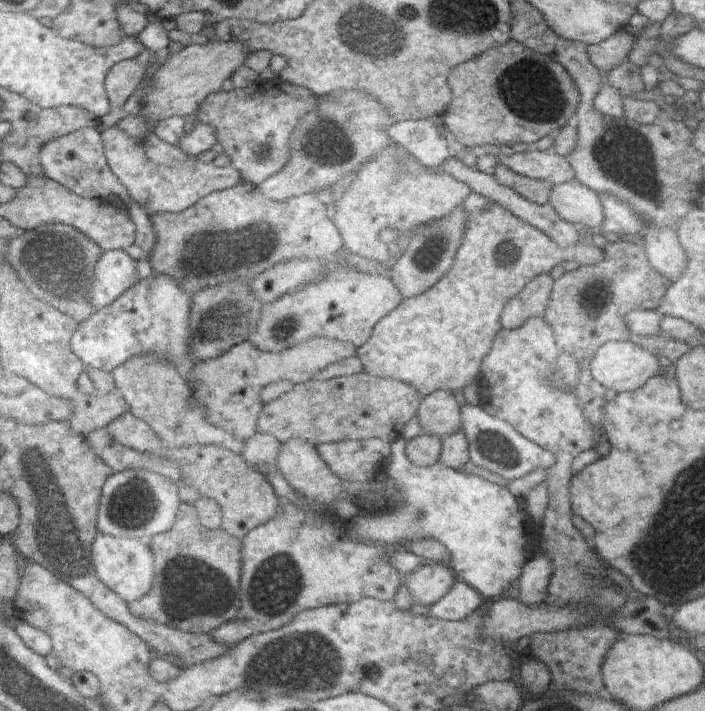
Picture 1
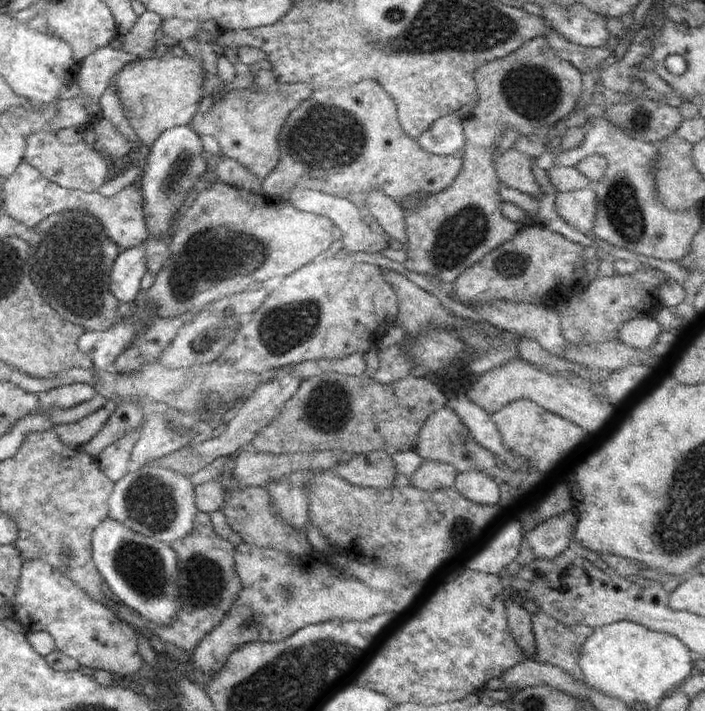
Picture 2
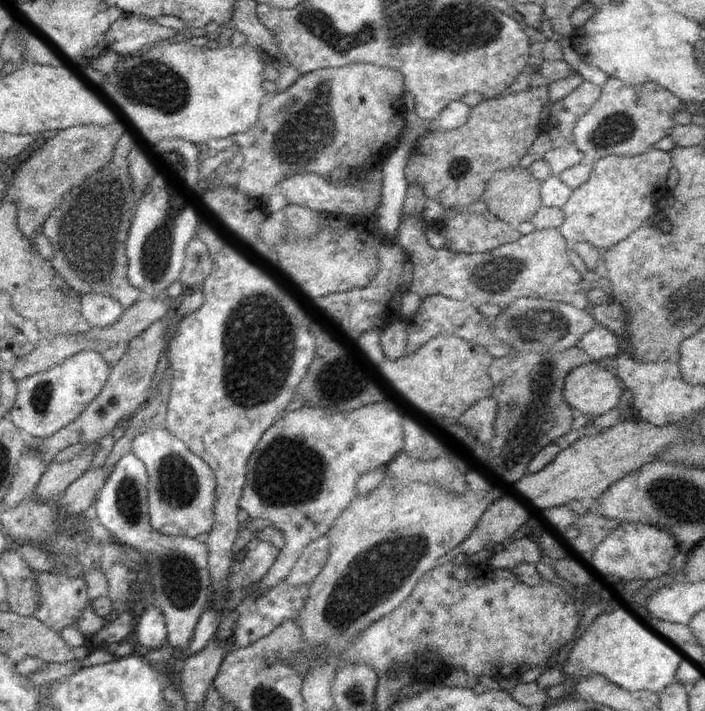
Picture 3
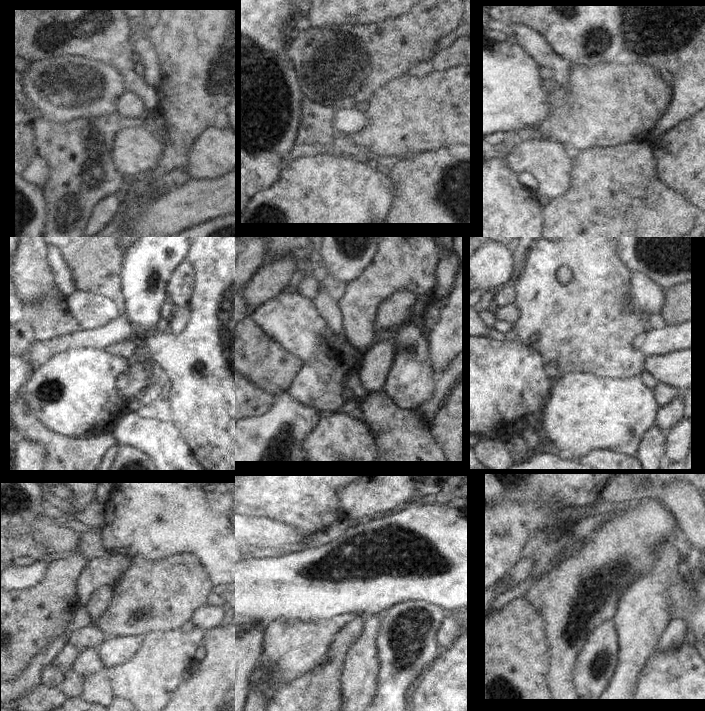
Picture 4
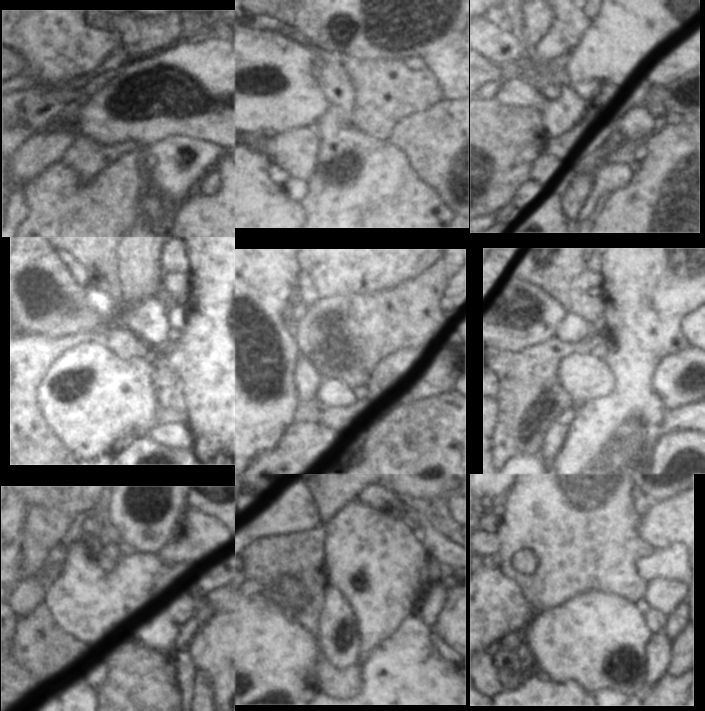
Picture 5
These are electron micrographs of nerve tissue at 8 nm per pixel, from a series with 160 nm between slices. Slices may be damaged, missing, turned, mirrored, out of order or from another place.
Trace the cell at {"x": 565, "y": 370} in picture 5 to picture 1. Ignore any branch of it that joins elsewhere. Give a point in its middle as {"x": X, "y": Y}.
{"x": 622, "y": 367}

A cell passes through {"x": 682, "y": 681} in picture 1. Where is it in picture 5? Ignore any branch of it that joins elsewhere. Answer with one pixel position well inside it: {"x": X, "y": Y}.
{"x": 600, "y": 639}

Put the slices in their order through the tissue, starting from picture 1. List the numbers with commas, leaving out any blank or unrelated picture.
1, 2, 3, 4, 5

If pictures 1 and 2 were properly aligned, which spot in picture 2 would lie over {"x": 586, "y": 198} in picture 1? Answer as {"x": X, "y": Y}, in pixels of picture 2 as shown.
{"x": 598, "y": 210}

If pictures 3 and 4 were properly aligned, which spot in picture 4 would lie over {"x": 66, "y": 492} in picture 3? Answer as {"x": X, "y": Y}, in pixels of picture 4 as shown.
{"x": 287, "y": 247}

